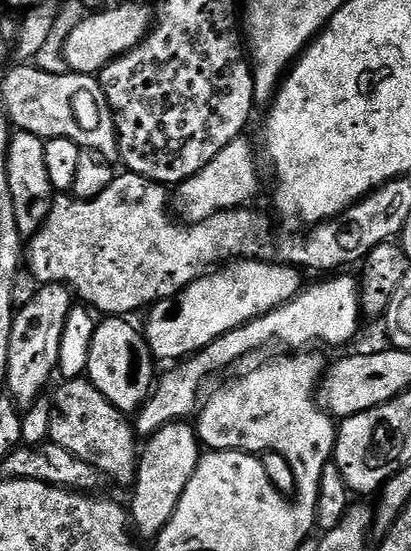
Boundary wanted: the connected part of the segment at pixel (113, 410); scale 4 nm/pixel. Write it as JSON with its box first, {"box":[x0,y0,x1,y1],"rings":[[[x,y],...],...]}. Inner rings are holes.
{"box":[50,378,137,487],"rings":[[[80,378],[65,383],[50,403],[50,441],[65,448],[65,452],[85,460],[85,464],[98,470],[104,479],[112,478],[117,485],[130,487],[135,480],[137,465],[136,435],[132,423],[128,415],[101,396],[101,392],[89,380]]]}

